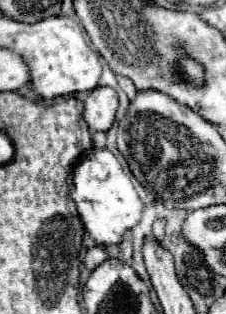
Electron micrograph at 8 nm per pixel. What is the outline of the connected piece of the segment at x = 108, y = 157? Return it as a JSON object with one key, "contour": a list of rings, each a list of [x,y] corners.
{"contour":[[[91,150],[85,152],[83,158],[75,164],[71,182],[69,182],[71,198],[77,204],[77,212],[83,220],[83,226],[87,234],[99,244],[99,246],[111,246],[121,244],[123,236],[141,220],[143,214],[143,202],[139,194],[135,192],[129,176],[123,172],[117,158],[107,150]]]}

